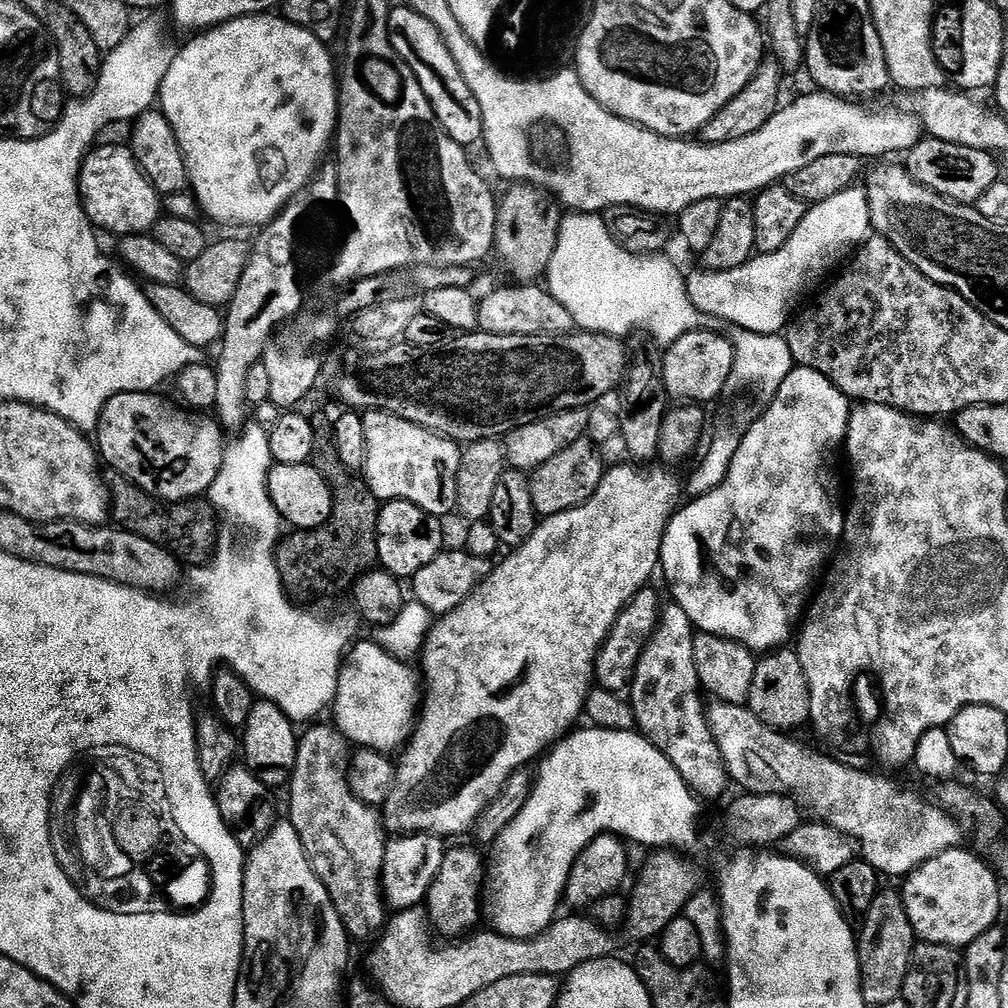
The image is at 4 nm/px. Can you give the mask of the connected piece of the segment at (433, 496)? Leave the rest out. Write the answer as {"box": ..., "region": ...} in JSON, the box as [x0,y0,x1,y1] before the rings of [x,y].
{"box":[362,410,464,517],"region":[[[368,410],[363,418],[366,462],[362,472],[377,500],[405,500],[426,509],[431,516],[447,517],[447,512],[456,508],[460,463],[464,461],[461,445],[393,412]]]}

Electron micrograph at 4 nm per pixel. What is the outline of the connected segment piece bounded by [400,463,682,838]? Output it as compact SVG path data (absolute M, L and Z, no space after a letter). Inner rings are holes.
M620 464L617 468L609 467L598 490L594 490L594 494L587 497L577 508L543 517L537 523L532 536L515 550L509 551L509 556L501 564L497 563L493 567L491 574L461 605L452 612L443 613L433 623L422 649L424 672L428 675L429 684L426 684L426 695L418 712L418 723L403 749L405 752L400 756L401 762L404 763L404 789L400 792L400 824L405 833L430 832L441 838L449 838L448 836L456 836L467 828L469 831L490 806L493 798L500 793L502 786L506 786L508 779L528 766L536 755L539 757L545 749L555 745L577 723L575 720L582 716L588 703L588 693L594 684L596 653L604 645L604 639L612 631L621 610L655 574L656 567L660 564L660 551L663 550L664 544L666 545L668 521L672 519L682 500L682 480L674 473L652 466L643 476L638 470L639 467L628 464Z

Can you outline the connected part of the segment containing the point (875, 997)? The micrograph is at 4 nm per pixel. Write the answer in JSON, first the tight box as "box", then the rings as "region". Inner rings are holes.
{"box":[859,891,918,1006],"region":[[[877,891],[872,904],[863,913],[864,929],[859,929],[860,981],[864,983],[864,1003],[879,1006],[882,1002],[901,999],[906,974],[912,965],[912,951],[918,937],[912,928],[904,897],[899,891]]]}

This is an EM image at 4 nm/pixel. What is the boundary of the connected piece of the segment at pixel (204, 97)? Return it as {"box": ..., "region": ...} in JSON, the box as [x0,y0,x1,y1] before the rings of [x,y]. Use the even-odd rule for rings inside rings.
{"box":[158,14,338,226],"region":[[[280,14],[239,16],[193,36],[196,37],[185,48],[181,47],[172,57],[172,65],[170,70],[166,70],[166,78],[162,82],[158,97],[159,111],[163,112],[164,117],[170,122],[180,143],[180,149],[184,151],[184,158],[188,162],[190,189],[192,188],[193,194],[196,195],[197,202],[204,207],[205,214],[220,224],[256,224],[255,226],[269,224],[288,203],[295,200],[307,188],[308,183],[316,175],[325,159],[323,156],[328,144],[330,148],[333,143],[338,120],[335,115],[324,116],[328,112],[328,103],[331,100],[333,103],[338,96],[338,72],[335,67],[332,69],[332,56],[328,53],[329,45],[309,28],[294,24],[291,20],[285,20]],[[260,171],[276,172],[276,176],[280,180],[248,180],[248,176]]]}

